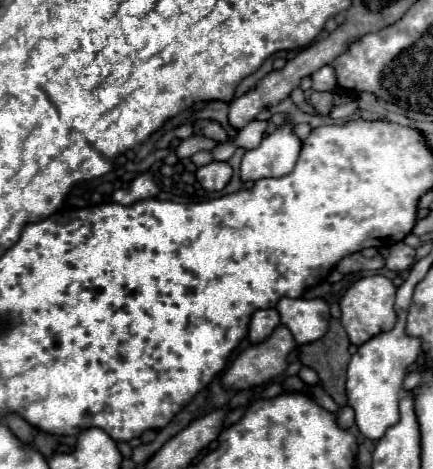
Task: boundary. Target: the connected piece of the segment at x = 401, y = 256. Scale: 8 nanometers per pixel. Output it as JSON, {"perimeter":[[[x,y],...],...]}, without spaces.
{"perimeter":[[[403,241],[395,243],[389,247],[389,257],[387,257],[387,267],[391,271],[405,271],[415,263],[415,249],[405,245]]]}

